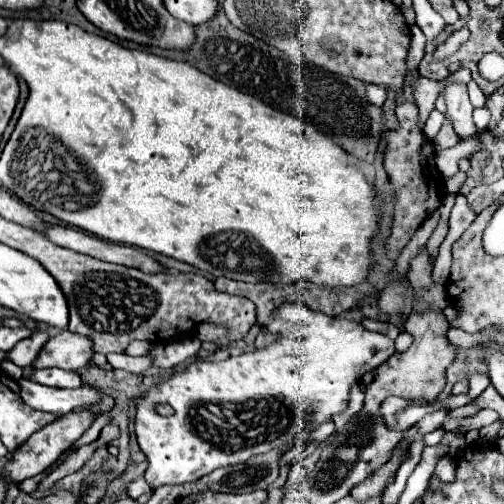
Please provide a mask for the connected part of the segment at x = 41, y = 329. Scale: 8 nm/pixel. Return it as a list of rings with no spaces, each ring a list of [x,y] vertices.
[[[38,323],[38,331],[32,333],[30,339],[24,339],[22,343],[18,343],[12,351],[8,351],[6,359],[12,361],[18,367],[30,367],[38,355],[38,351],[42,349],[42,345],[48,341],[50,333],[48,333],[48,325]]]

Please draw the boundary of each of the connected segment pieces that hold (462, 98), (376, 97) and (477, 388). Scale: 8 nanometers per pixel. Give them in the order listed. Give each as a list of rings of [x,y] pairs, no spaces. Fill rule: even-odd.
[[[448,83],[442,91],[442,95],[448,99],[448,115],[454,123],[454,131],[460,137],[470,137],[476,127],[472,121],[472,105],[468,99],[468,91],[464,83]]]
[[[368,85],[366,93],[368,93],[370,103],[374,103],[374,105],[378,105],[378,107],[380,107],[380,105],[386,101],[386,97],[388,97],[388,91],[386,91],[384,87],[380,87],[380,85]]]
[[[474,373],[470,377],[470,395],[472,397],[478,397],[488,385],[490,385],[490,379],[488,379],[486,373]]]

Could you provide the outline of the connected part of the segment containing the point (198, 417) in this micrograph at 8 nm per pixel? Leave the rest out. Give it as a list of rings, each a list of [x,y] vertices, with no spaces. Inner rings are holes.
[[[284,303],[275,312],[285,322],[296,322],[299,329],[294,337],[280,337],[272,345],[230,357],[226,361],[196,361],[180,373],[170,375],[158,385],[152,385],[140,395],[134,417],[134,435],[140,449],[148,459],[144,473],[146,483],[152,489],[160,485],[180,485],[196,481],[202,475],[226,465],[246,463],[252,455],[266,453],[284,443],[292,443],[302,435],[302,427],[310,423],[310,429],[332,419],[334,413],[346,409],[350,387],[366,373],[384,363],[394,353],[394,341],[386,335],[372,333],[360,323],[342,316],[326,317],[297,303]],[[156,403],[170,403],[174,415],[160,417],[154,411]]]

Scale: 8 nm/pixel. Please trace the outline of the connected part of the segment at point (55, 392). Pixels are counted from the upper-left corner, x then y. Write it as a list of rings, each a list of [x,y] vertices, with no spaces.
[[[20,379],[20,389],[22,389],[20,395],[26,405],[48,413],[58,413],[58,415],[66,415],[78,409],[88,409],[94,405],[100,405],[102,401],[100,393],[86,385],[78,389],[56,389],[56,387],[40,385],[36,381]]]

